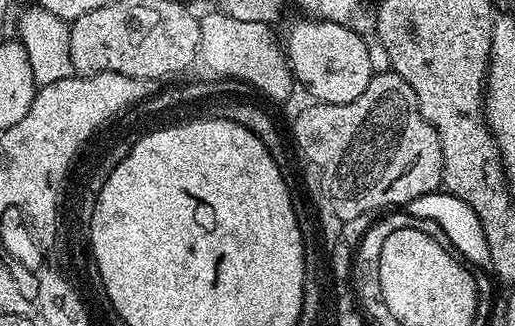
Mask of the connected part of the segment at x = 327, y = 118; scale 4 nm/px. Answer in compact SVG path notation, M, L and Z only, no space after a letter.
M374 74L368 88L364 88L364 92L360 92L360 96L348 104L315 101L310 105L314 106L301 107L297 111L301 117L298 138L305 146L306 155L322 166L325 186L333 195L334 206L337 206L338 214L341 214L345 223L360 216L360 212L382 212L387 208L405 207L408 202L437 191L442 186L440 140L432 124L424 120L416 92L412 92L412 84L408 84L408 80L399 74Z

